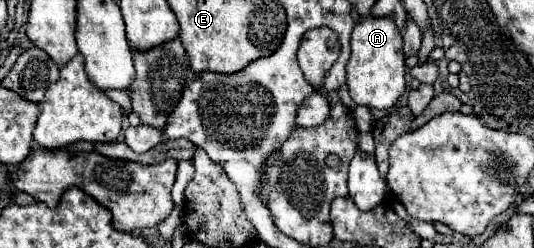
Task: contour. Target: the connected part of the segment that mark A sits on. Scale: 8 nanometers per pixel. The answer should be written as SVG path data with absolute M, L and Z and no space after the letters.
M362 18L352 32L352 54L348 62L350 96L360 106L378 110L392 108L406 90L406 64L402 52L402 34L392 18Z

